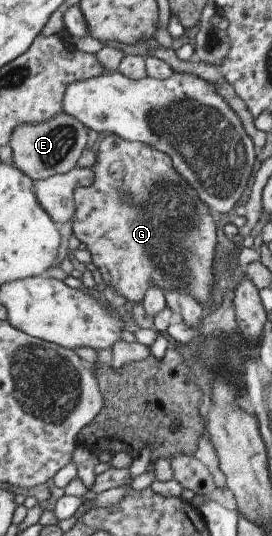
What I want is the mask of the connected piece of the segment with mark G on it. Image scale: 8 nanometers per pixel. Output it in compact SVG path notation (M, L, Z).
M110 134L101 139L94 153L95 160L91 166L91 171L93 171L91 185L75 187L73 189L74 211L71 219L71 231L81 243L85 244L86 250L89 251L90 262L93 263L101 274L103 283L109 284L113 288L115 295L122 296L125 301L131 301L131 303L142 301L147 288L155 285L163 293L165 291L176 290L183 297L197 302L201 307L203 306L208 310L209 308L211 309L211 289L215 283L212 273L212 262L213 253L215 253L216 225L213 223L213 219L208 212L209 208L199 199L195 190L187 185L187 181L183 181L183 177L179 177L179 173L175 171L169 156L144 143L125 141L115 134Z

